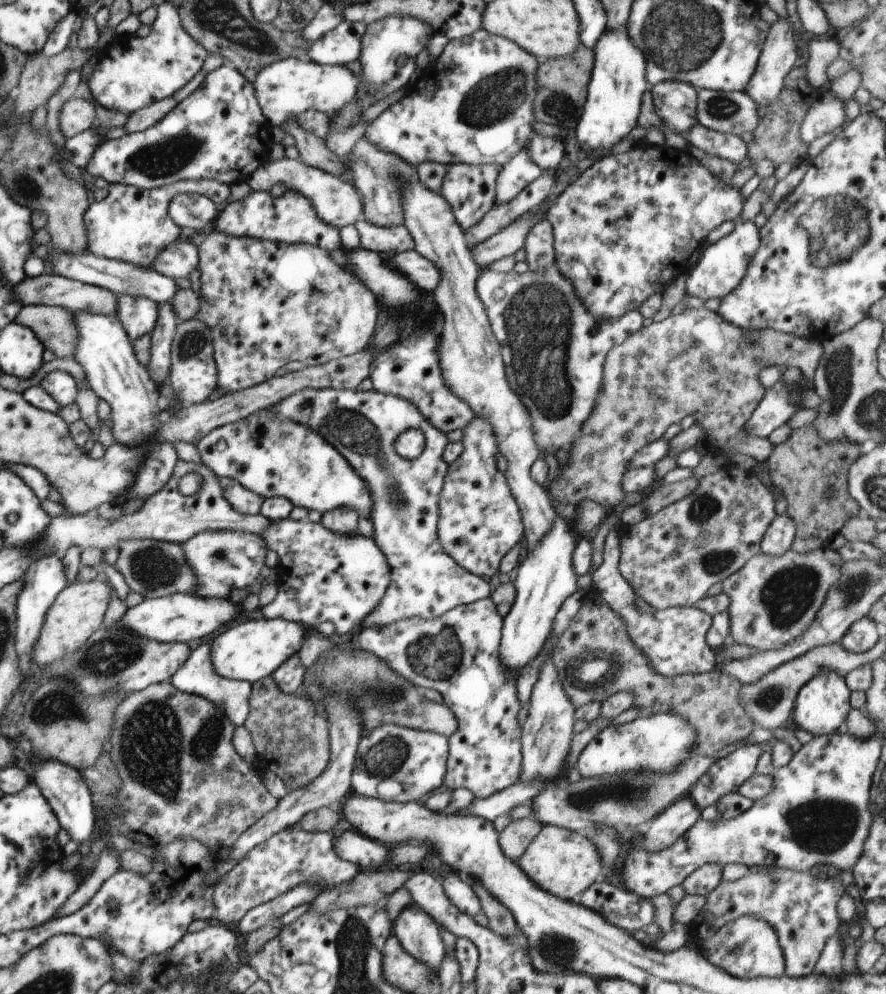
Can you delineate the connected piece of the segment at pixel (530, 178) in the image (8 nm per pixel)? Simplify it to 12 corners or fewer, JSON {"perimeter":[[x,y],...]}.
{"perimeter":[[527,146],[497,176],[495,205],[509,203],[543,170]]}

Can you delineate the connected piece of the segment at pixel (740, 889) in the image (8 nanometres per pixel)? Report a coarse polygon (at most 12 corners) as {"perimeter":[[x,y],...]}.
{"perimeter":[[761,868],[720,881],[693,920],[706,942],[746,915],[777,932],[785,973],[814,972],[844,927],[840,878]]}

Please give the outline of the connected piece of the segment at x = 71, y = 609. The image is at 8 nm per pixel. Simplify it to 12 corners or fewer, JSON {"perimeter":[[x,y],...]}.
{"perimeter":[[64,587],[48,609],[33,662],[75,653],[103,626],[114,587]]}

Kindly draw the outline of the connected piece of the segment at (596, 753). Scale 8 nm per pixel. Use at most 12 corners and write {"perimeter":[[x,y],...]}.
{"perimeter":[[660,713],[602,729],[576,768],[596,778],[672,772],[693,725]]}

